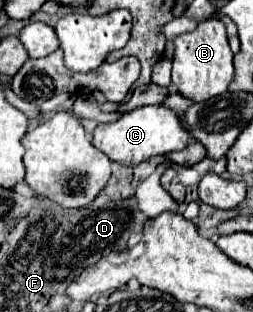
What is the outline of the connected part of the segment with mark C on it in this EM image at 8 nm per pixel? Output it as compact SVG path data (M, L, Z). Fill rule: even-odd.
M163 104L135 108L131 112L125 112L117 122L99 124L93 132L93 144L101 152L105 152L111 160L121 162L125 166L135 166L157 154L169 154L173 150L183 150L189 138L191 134L183 128L177 112Z

